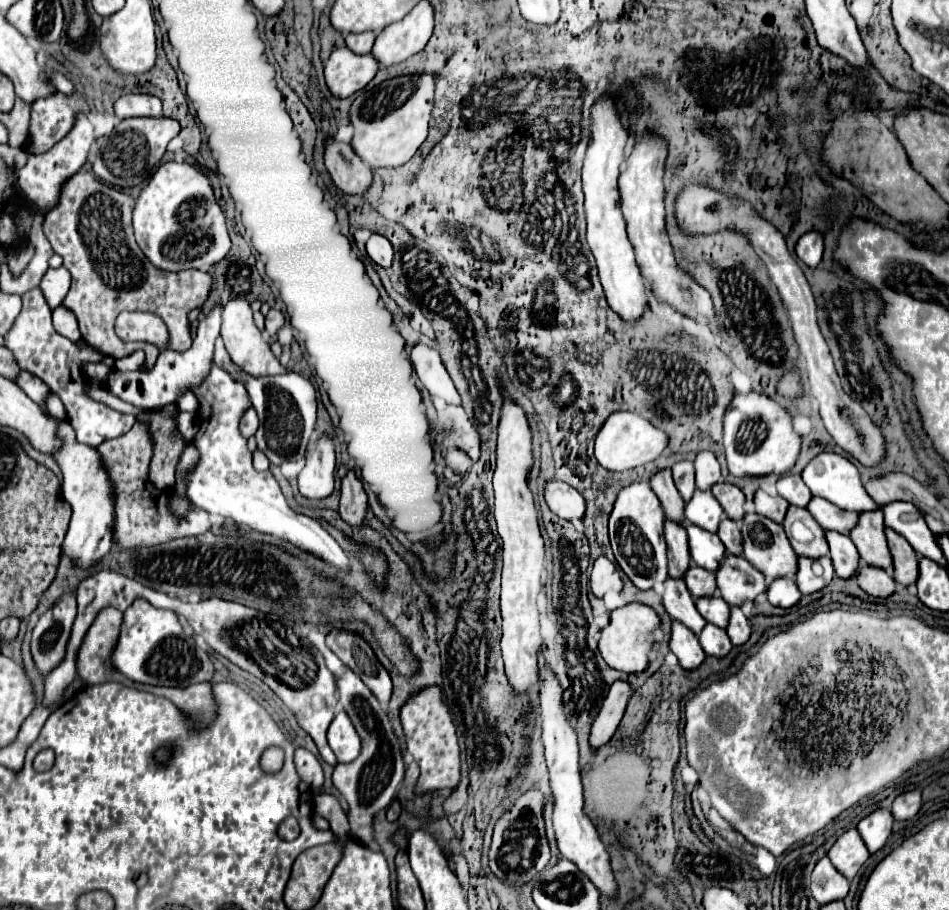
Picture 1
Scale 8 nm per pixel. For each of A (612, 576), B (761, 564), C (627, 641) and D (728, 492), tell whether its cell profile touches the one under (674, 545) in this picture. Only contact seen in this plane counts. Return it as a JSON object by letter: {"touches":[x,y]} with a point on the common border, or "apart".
{"A":"apart","B":"apart","C":"apart","D":"apart"}

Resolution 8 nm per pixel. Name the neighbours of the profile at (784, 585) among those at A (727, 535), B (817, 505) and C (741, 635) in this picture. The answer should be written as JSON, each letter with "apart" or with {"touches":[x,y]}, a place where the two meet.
{"A":"apart","B":"apart","C":"apart"}

